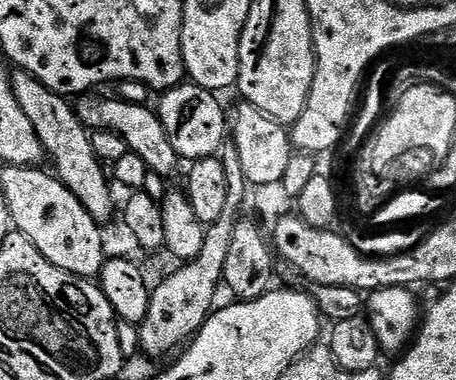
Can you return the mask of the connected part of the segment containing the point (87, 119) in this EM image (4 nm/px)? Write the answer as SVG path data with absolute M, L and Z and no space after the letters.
M86 95L81 98L82 102L77 102L76 112L82 120L82 124L90 131L105 131L107 133L115 133L120 135L120 139L124 139L127 148L134 153L140 155L140 159L144 159L144 163L148 163L151 174L157 177L170 177L178 169L180 158L176 147L172 147L172 139L168 135L168 131L164 131L164 123L159 119L157 112L149 104L137 105L136 103L126 102L121 99L113 99L110 97L94 97L98 95Z

